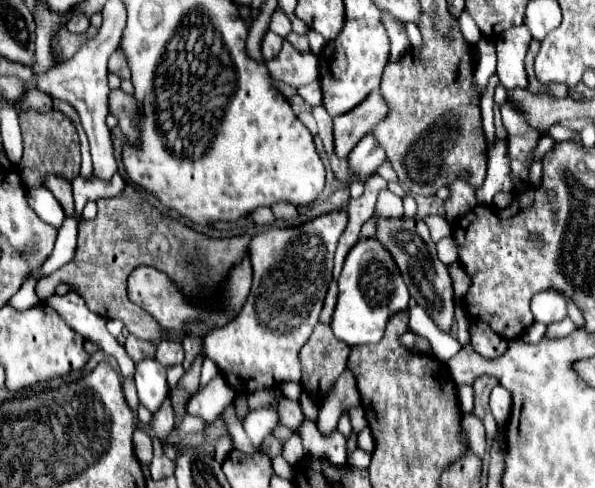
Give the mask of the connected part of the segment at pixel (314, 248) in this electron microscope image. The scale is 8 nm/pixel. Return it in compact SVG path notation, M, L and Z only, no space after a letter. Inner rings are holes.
M338 209L298 227L266 229L252 239L252 291L238 317L226 327L208 333L204 341L206 357L220 367L222 377L238 395L272 389L274 383L300 383L298 353L318 323L328 283L332 281L336 241L346 221L346 211Z

